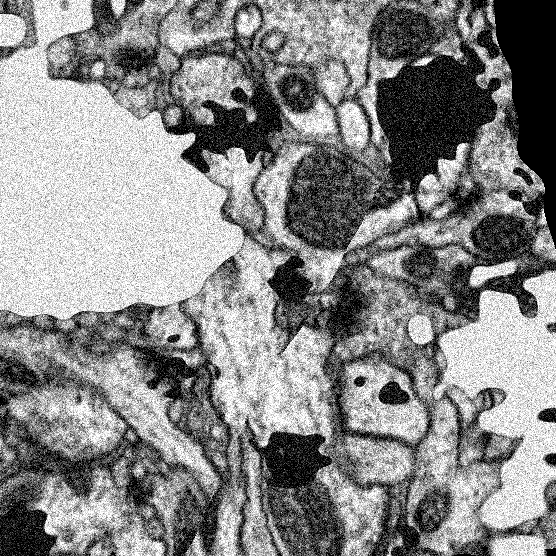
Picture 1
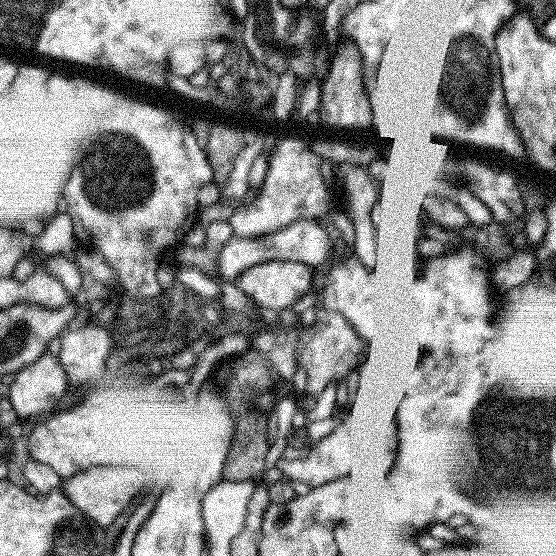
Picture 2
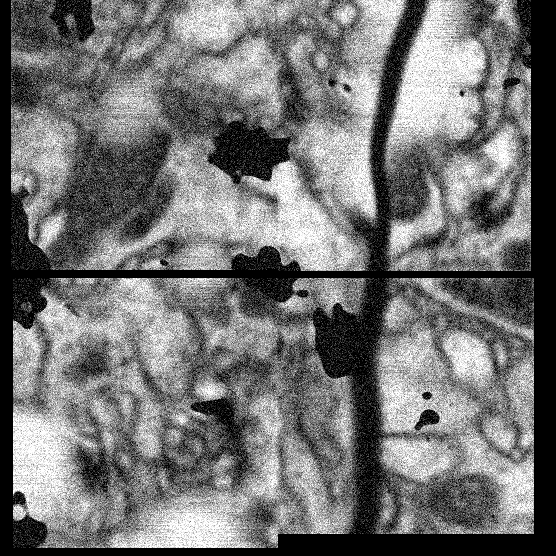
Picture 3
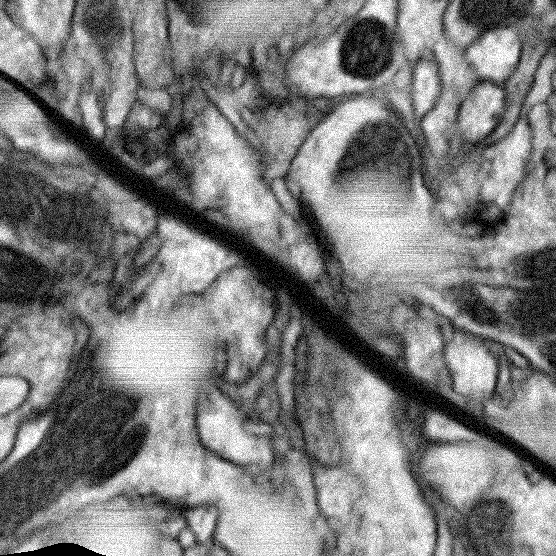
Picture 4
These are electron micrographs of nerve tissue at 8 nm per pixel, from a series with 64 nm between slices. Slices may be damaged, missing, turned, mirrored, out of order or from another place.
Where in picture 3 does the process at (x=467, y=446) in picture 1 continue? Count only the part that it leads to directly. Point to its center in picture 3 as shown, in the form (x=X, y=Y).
(x=502, y=433)

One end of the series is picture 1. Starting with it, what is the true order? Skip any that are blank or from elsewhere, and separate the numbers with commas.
1, 3, 4, 2

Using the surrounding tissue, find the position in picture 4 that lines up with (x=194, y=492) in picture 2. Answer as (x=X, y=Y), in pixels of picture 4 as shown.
(x=378, y=479)

